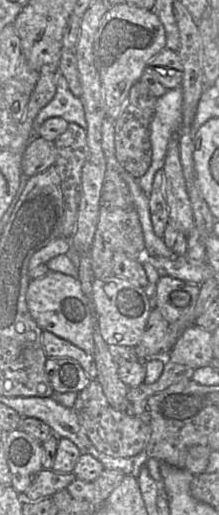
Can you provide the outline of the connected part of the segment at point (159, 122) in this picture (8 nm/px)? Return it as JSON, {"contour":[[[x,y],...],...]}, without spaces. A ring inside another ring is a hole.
{"contour":[[[182,87],[168,89],[157,97],[154,115],[149,124],[152,161],[147,171],[137,178],[140,188],[149,195],[154,175],[162,169],[169,143],[183,124]]]}

